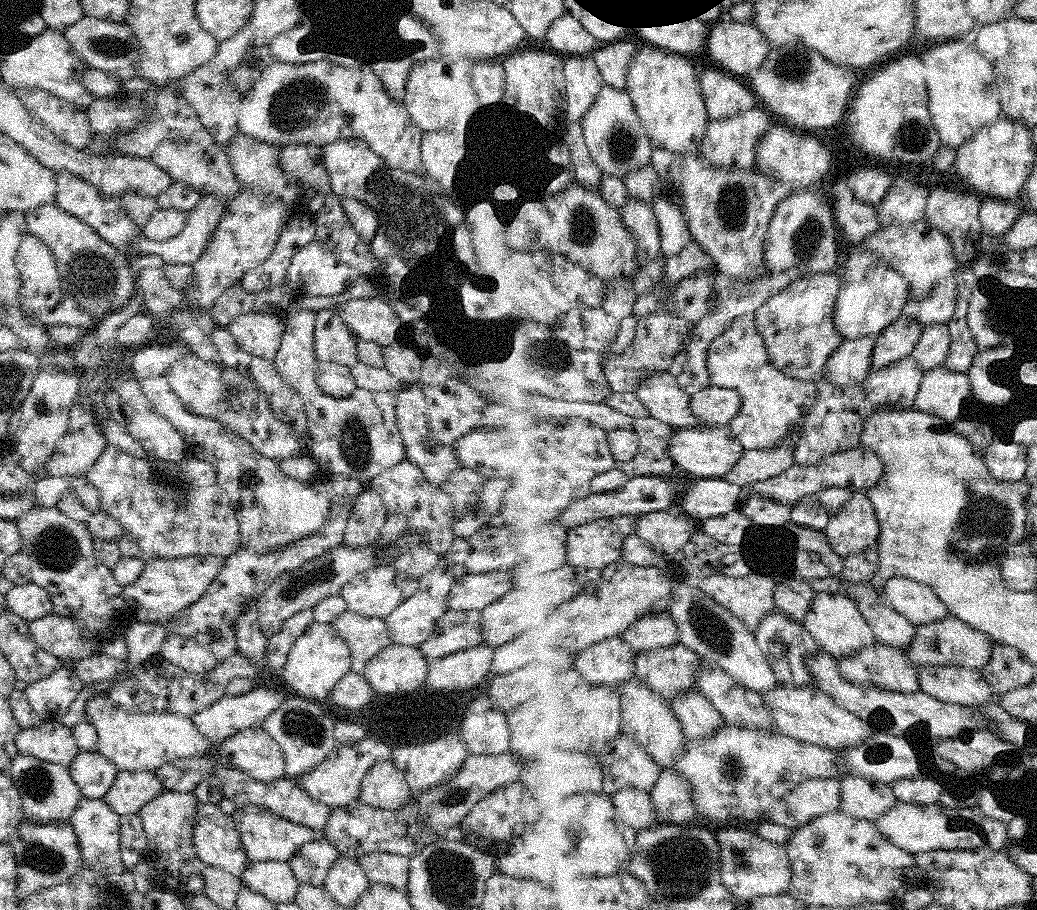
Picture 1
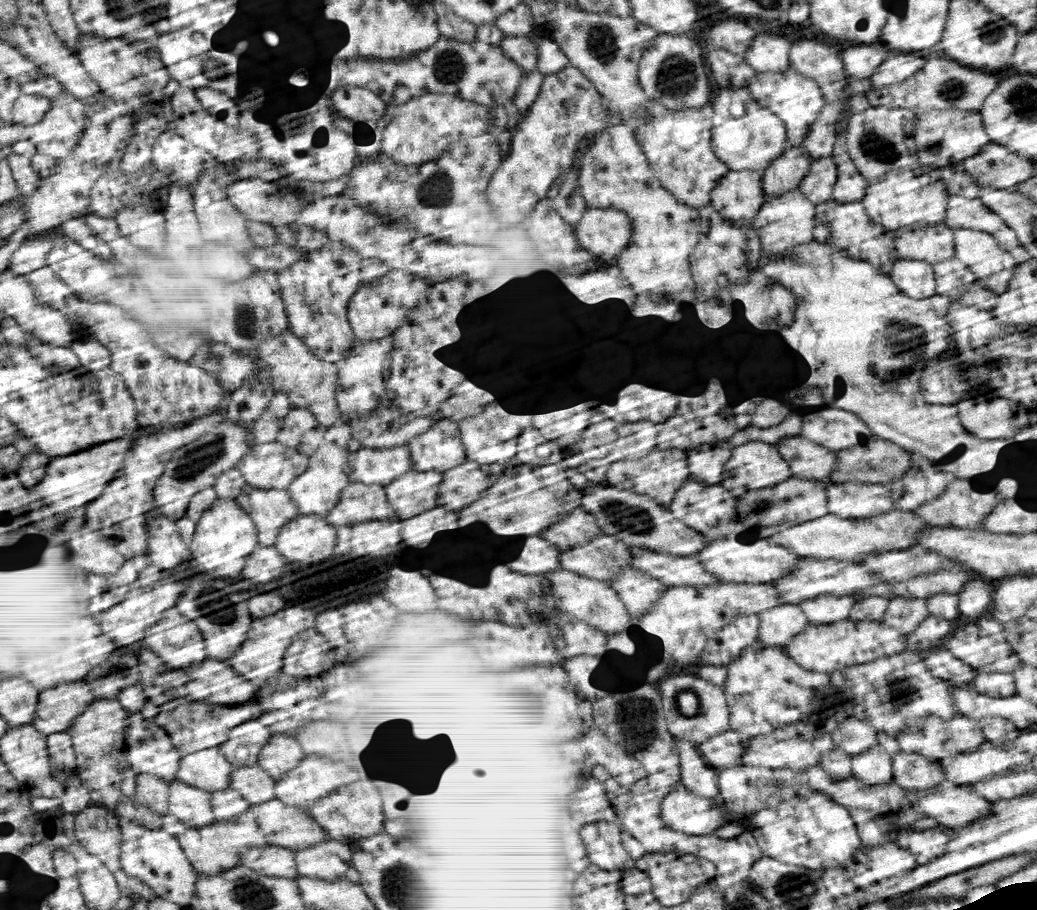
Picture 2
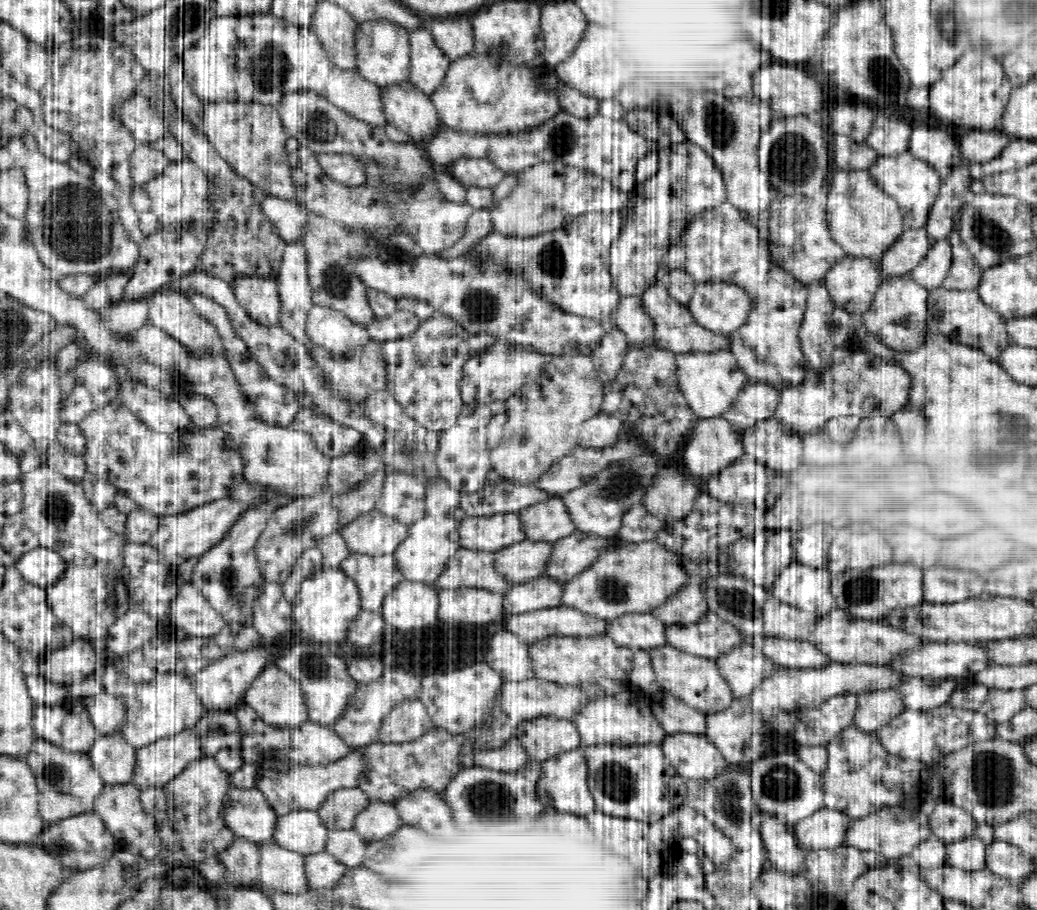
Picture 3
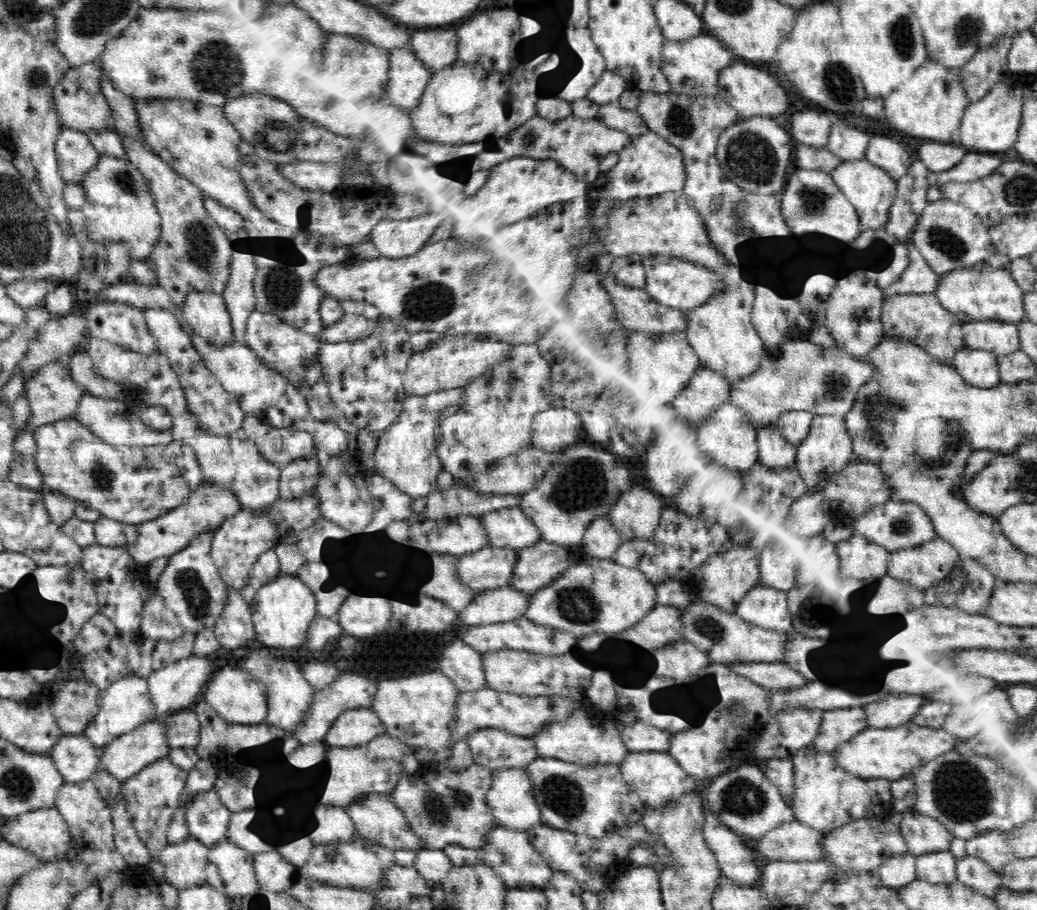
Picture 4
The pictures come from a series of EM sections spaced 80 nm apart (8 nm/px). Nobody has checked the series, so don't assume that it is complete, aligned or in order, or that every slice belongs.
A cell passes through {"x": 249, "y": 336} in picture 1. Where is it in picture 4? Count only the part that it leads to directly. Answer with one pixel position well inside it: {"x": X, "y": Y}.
{"x": 207, "y": 315}

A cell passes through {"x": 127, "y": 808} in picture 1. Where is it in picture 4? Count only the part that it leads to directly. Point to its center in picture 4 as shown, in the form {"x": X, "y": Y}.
{"x": 125, "y": 756}

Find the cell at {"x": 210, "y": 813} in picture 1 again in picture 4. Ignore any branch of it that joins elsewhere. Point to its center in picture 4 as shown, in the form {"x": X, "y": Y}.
{"x": 207, "y": 821}

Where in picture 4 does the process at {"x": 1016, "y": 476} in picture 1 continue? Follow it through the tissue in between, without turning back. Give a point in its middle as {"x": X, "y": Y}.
{"x": 979, "y": 368}

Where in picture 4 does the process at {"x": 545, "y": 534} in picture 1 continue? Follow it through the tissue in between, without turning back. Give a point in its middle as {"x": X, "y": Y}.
{"x": 512, "y": 528}

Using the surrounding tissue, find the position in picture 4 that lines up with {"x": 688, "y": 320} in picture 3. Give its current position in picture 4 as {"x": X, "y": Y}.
{"x": 637, "y": 298}

